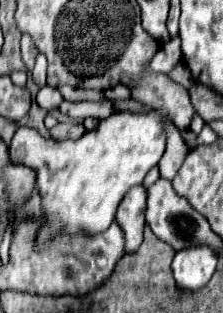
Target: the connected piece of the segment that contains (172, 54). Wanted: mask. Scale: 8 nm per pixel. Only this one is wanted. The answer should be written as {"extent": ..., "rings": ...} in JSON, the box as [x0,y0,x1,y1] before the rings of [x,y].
{"extent":[147,37,181,73],"rings":[[[175,37],[159,49],[159,53],[151,59],[151,65],[147,67],[147,71],[169,73],[179,61],[181,61],[181,49],[179,49],[179,37]]]}

